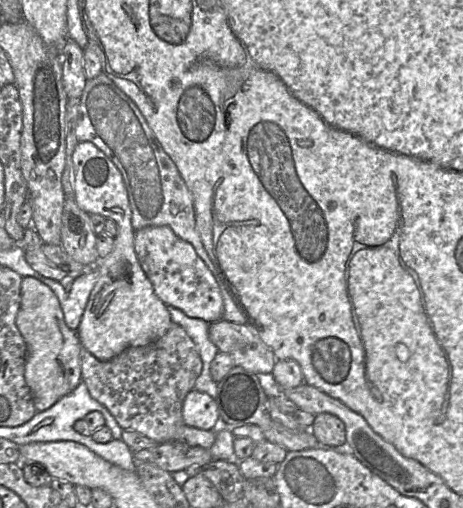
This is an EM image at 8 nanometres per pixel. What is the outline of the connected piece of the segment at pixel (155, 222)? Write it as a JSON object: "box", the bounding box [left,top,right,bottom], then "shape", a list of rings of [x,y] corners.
{"box":[76,72,247,325],"shape":[[[103,72],[86,81],[80,97],[76,136],[78,142],[92,142],[120,171],[131,208],[132,229],[138,231],[148,226],[168,226],[175,235],[189,242],[219,286],[224,303],[222,320],[247,325],[246,317],[228,294],[205,251],[196,230],[193,195],[175,163],[164,151],[135,103]]]}

